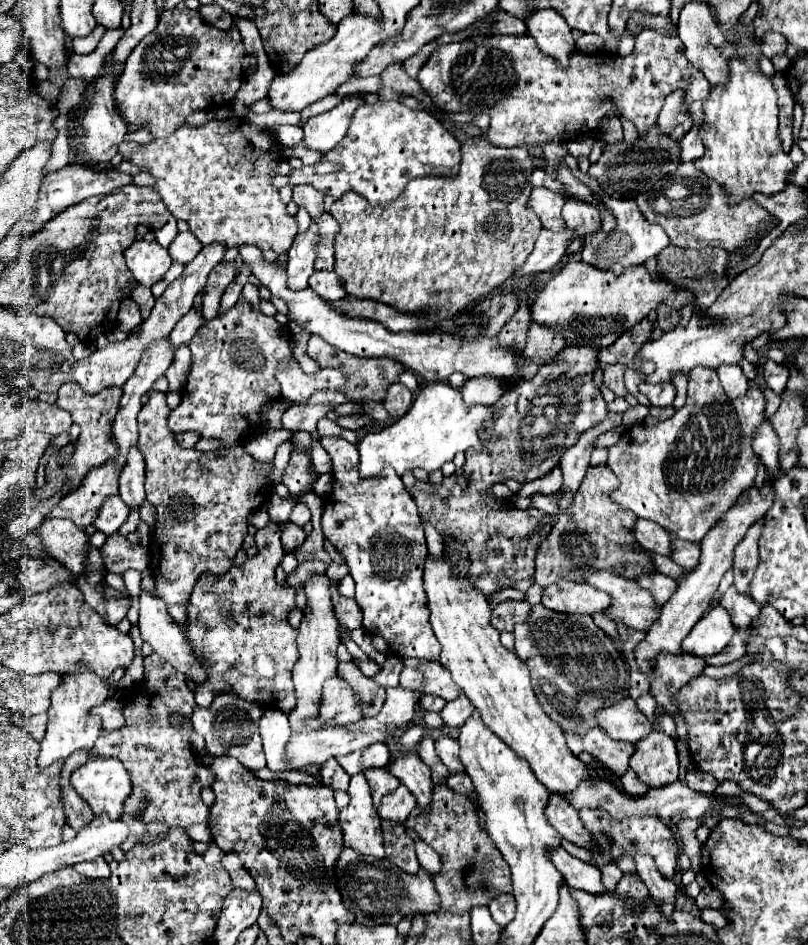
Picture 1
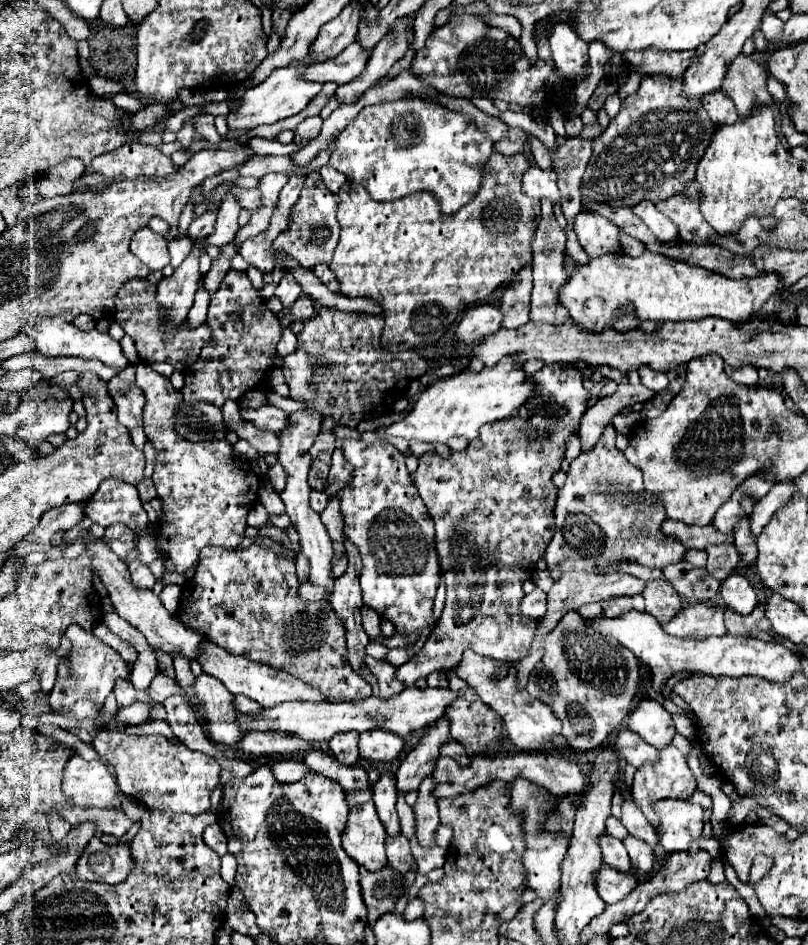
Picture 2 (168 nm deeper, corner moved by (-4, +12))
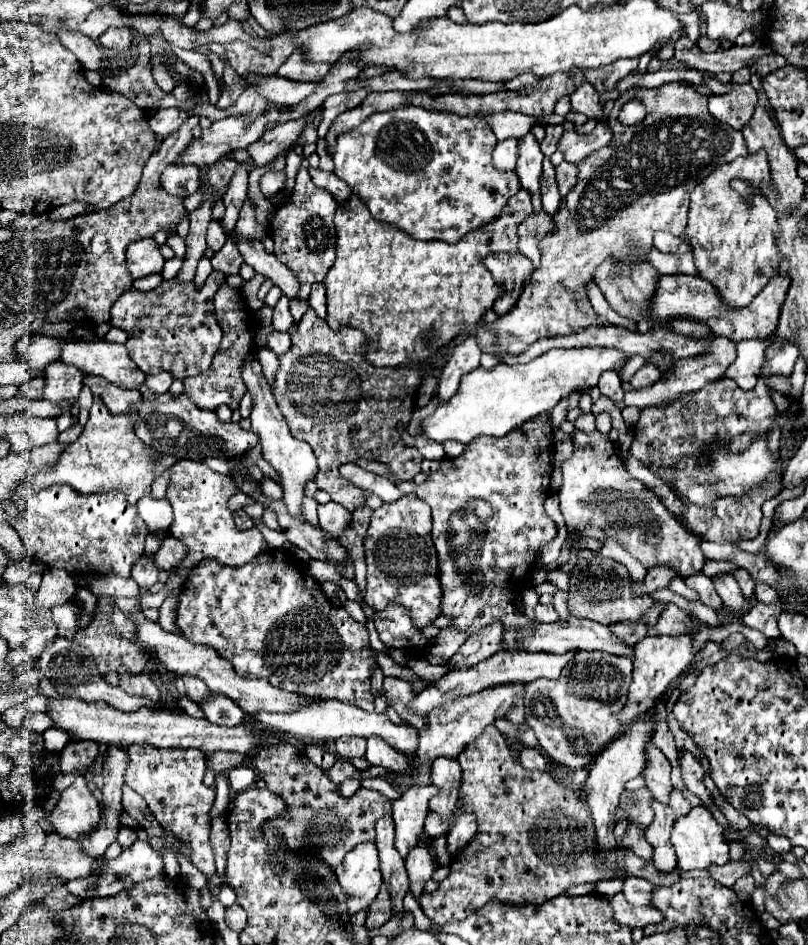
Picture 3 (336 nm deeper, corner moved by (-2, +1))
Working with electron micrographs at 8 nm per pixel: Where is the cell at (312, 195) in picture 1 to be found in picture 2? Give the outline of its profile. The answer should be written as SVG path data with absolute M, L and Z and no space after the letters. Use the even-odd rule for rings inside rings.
M318 171L308 173L306 181L304 181L304 189L300 193L300 199L294 205L294 211L290 215L290 225L274 239L272 247L276 247L276 251L280 251L280 249L286 251L306 269L312 269L318 263L330 263L334 247L338 243L338 235L340 235L340 225L336 221L338 201L340 201L338 195L334 195L324 185Z

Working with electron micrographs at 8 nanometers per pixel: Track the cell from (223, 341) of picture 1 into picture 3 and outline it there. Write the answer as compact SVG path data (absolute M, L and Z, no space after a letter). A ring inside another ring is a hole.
M227 282L221 285L214 296L214 305L216 320L218 320L218 324L222 326L222 332L224 332L222 344L220 344L220 348L218 348L218 352L214 356L214 362L212 362L208 372L202 372L198 376L192 376L192 378L184 380L184 394L202 410L216 410L222 404L226 404L232 410L236 410L238 404L240 404L240 398L246 392L246 384L242 380L242 366L244 366L244 358L254 349L251 344L255 330L254 327L244 321L245 305L239 299L235 289L228 285Z

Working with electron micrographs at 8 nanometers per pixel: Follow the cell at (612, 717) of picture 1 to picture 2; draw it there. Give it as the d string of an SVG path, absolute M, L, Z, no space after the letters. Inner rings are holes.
M642 699L640 705L630 713L628 729L642 735L644 741L656 749L668 747L676 735L676 725L672 715L654 699Z

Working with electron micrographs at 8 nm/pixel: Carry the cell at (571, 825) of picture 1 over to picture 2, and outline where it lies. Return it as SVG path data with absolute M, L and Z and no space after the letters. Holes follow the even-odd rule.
M604 835L600 843L602 843L602 855L606 865L610 865L620 873L632 873L632 863L628 863L628 851L620 839L614 839L612 835Z

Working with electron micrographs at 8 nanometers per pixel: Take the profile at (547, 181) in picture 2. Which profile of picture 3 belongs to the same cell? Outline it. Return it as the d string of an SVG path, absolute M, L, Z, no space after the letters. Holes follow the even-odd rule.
M526 134L524 138L520 138L520 156L516 164L516 174L518 174L520 186L530 194L540 194L542 158L544 154L540 152L540 146L532 134Z

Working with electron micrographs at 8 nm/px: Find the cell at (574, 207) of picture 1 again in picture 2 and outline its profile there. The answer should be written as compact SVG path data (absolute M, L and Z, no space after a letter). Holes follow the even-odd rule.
M580 213L574 221L574 231L580 239L580 245L590 257L624 253L616 225L598 213Z

